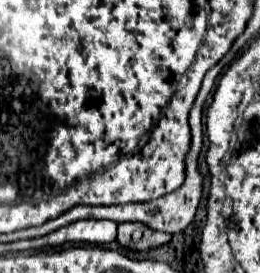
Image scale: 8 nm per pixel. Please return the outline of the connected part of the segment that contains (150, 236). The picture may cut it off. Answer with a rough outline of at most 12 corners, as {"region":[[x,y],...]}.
{"region":[[119,223],[117,241],[131,251],[149,251],[171,241],[141,223]]}

